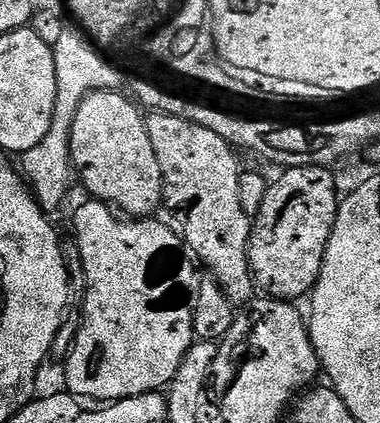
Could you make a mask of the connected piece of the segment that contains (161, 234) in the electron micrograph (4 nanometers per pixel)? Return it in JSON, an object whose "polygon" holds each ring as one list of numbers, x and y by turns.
{"polygon":[[86,200,86,203,74,214,75,239,73,238,73,241,76,243,83,260,86,299,82,302,82,323,78,326,78,335,74,338,74,347,71,348,70,355,66,358,65,389,79,400,91,398,94,401,91,403,94,404,113,404,125,398,139,398,142,394,165,391,179,372,186,353,196,342,193,306,200,283,200,275,198,276,199,267,196,265,196,259,190,247,186,245,181,233,177,229,169,230,162,222,154,221,131,220,129,217,119,216,105,202,97,200]]}

